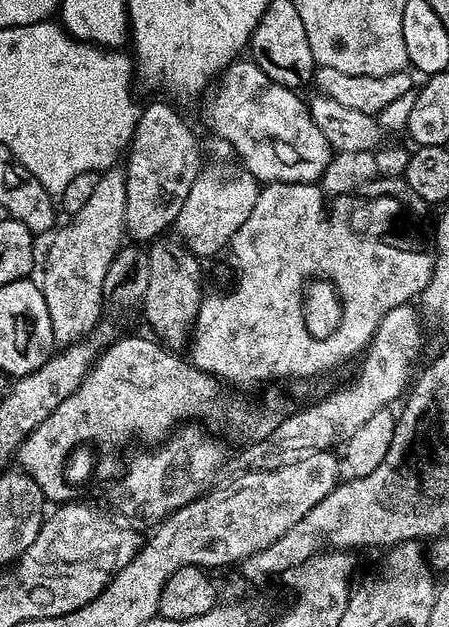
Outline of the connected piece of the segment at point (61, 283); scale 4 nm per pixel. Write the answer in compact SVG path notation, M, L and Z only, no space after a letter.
M119 168L102 171L91 199L81 207L81 212L70 215L66 221L50 235L51 247L47 250L47 259L41 262L41 289L49 308L55 346L59 348L81 342L104 317L105 272L109 272L113 256L117 256L125 242L124 171Z

